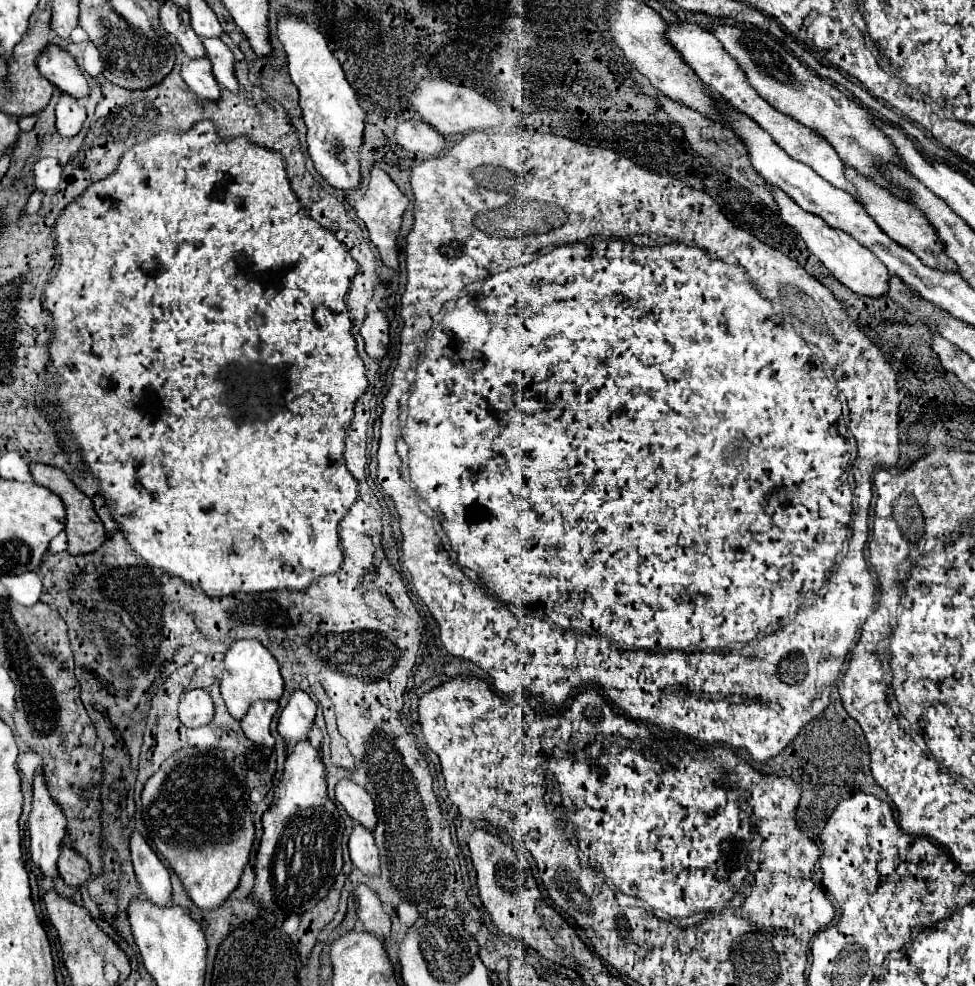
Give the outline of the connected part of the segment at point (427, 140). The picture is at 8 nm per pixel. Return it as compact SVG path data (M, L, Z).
M422 120L400 122L396 126L394 136L396 136L396 144L402 146L404 150L420 152L420 154L428 154L428 156L438 154L446 144L446 140Z

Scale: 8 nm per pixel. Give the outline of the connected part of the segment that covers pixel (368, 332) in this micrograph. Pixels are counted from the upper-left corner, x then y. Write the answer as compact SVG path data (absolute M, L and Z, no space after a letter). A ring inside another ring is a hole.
M370 312L364 320L360 336L366 342L366 352L372 358L382 358L388 348L388 318L384 312Z

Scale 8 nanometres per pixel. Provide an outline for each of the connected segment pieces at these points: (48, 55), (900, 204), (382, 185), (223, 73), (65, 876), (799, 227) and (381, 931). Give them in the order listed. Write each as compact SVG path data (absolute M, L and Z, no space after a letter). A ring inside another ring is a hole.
M48 46L46 52L38 58L38 70L42 76L46 76L60 92L72 96L74 100L86 100L88 98L88 82L84 74L80 72L78 64L74 58L58 48L58 46Z
M844 166L844 176L846 180L856 188L856 202L872 216L872 220L900 246L912 250L922 262L926 262L926 266L934 266L938 270L958 270L958 266L954 264L952 258L948 258L942 250L942 244L938 242L938 236L934 232L934 228L930 226L930 222L926 220L926 216L916 210L914 206L908 206L906 200L902 198L894 198L888 190L874 186L872 180L862 178L862 174L858 174L852 166Z
M378 166L370 168L370 180L368 186L364 190L364 194L352 204L356 216L366 224L368 232L370 232L370 242L378 248L382 262L392 268L398 270L398 256L396 256L396 234L400 230L400 220L402 220L402 212L408 206L408 198L398 190L398 186L388 178L386 172L382 172Z
M204 38L202 40L204 48L206 48L206 56L212 62L212 72L218 84L222 84L224 88L236 92L238 90L238 82L234 78L234 56L228 50L228 46L220 40L220 38Z
M62 846L58 856L58 874L68 886L80 888L90 878L90 864L76 850Z
M762 180L762 184L770 190L770 194L774 196L776 204L778 204L778 216L782 218L782 222L786 222L808 246L808 250L818 256L822 260L822 264L834 274L834 278L838 282L842 282L844 286L848 286L852 292L862 294L862 296L882 296L886 292L886 278L890 278L888 268L862 244L858 244L854 238L850 238L846 232L834 230L830 228L822 218L802 210L788 194L784 194L782 190L778 190L778 186Z
M358 884L354 894L356 894L356 914L358 920L364 924L364 930L376 934L378 938L386 938L390 934L390 918L384 912L378 894L370 890L366 884Z

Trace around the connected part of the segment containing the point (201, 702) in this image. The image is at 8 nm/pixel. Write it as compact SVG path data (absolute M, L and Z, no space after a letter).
M208 690L186 692L184 698L180 700L178 716L186 728L198 728L208 724L214 716L214 706L212 706L212 698Z

